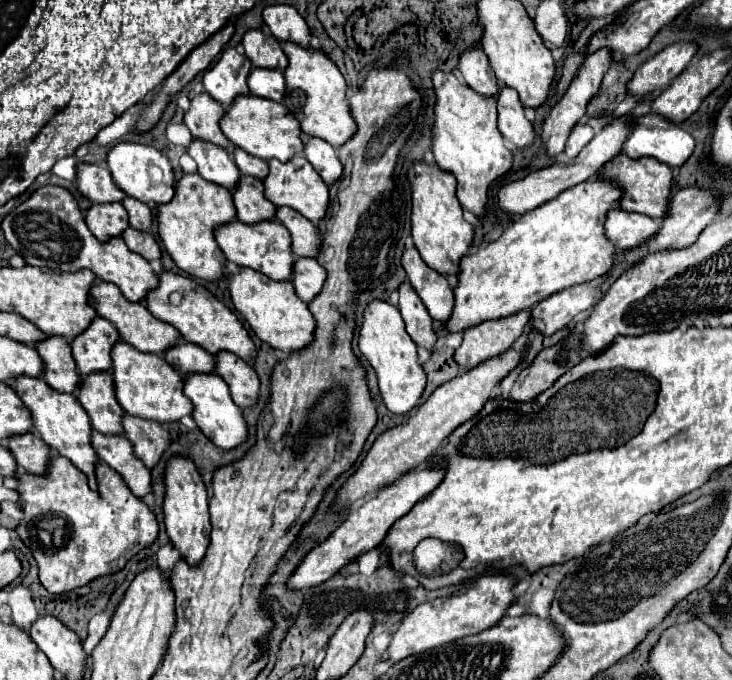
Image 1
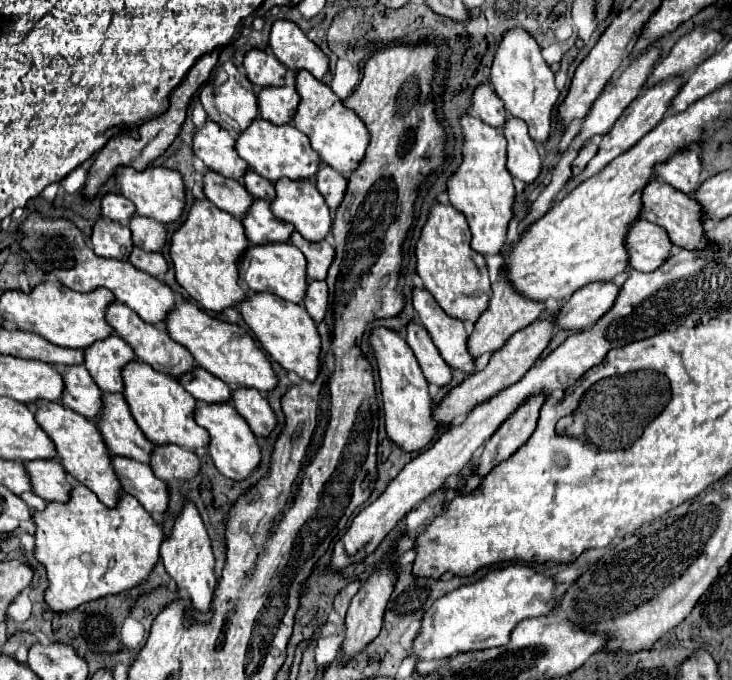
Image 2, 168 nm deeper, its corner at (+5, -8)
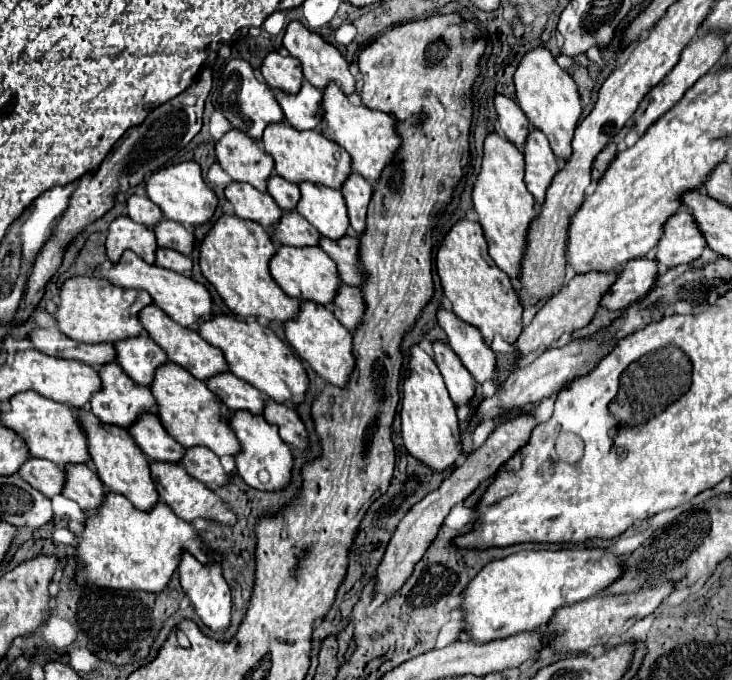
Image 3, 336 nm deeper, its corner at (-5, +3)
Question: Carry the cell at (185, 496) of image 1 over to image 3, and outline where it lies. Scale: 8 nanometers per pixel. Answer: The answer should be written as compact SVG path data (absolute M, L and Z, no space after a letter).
M183 553L181 565L179 565L179 577L181 577L183 591L191 599L191 605L195 607L195 613L199 615L203 625L209 627L211 631L225 631L231 625L231 591L223 579L221 567L201 565L191 553Z

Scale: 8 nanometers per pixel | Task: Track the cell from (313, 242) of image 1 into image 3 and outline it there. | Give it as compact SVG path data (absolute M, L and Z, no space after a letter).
M323 237L321 249L337 263L341 281L351 287L361 287L365 283L363 269L359 263L359 239L357 237L343 237L339 241L327 241Z

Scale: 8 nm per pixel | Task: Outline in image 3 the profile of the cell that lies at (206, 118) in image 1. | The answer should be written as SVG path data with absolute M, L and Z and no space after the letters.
M231 129L215 145L217 161L223 171L239 183L249 183L259 191L267 191L267 179L273 175L275 161L267 155L261 145L247 135Z

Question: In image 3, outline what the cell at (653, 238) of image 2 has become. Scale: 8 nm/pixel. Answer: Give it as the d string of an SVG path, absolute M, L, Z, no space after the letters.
M679 209L665 227L665 235L657 245L657 261L663 267L693 263L701 257L707 241L695 223L691 209Z

